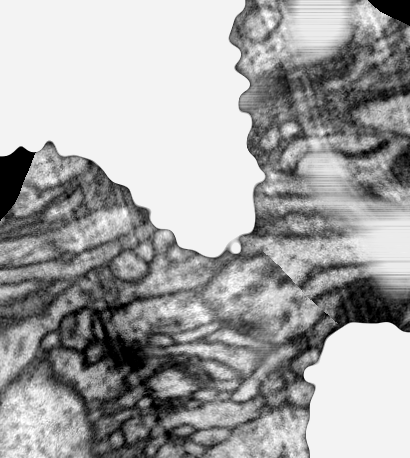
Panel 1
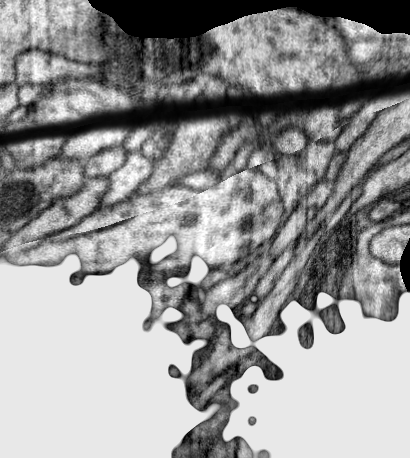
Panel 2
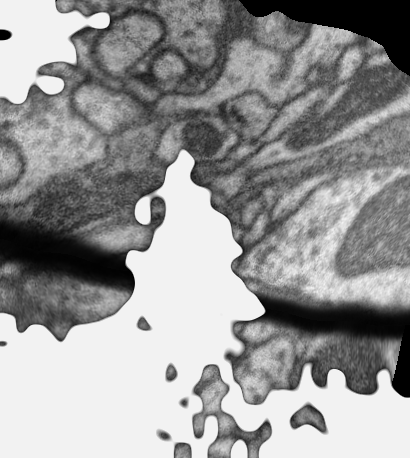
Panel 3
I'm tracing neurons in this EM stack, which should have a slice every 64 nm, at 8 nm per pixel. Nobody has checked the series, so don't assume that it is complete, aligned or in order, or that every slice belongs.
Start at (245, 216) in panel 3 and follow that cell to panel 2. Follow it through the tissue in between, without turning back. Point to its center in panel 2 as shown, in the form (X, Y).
(205, 330)

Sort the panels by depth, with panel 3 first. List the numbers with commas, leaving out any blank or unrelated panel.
3, 2, 1

